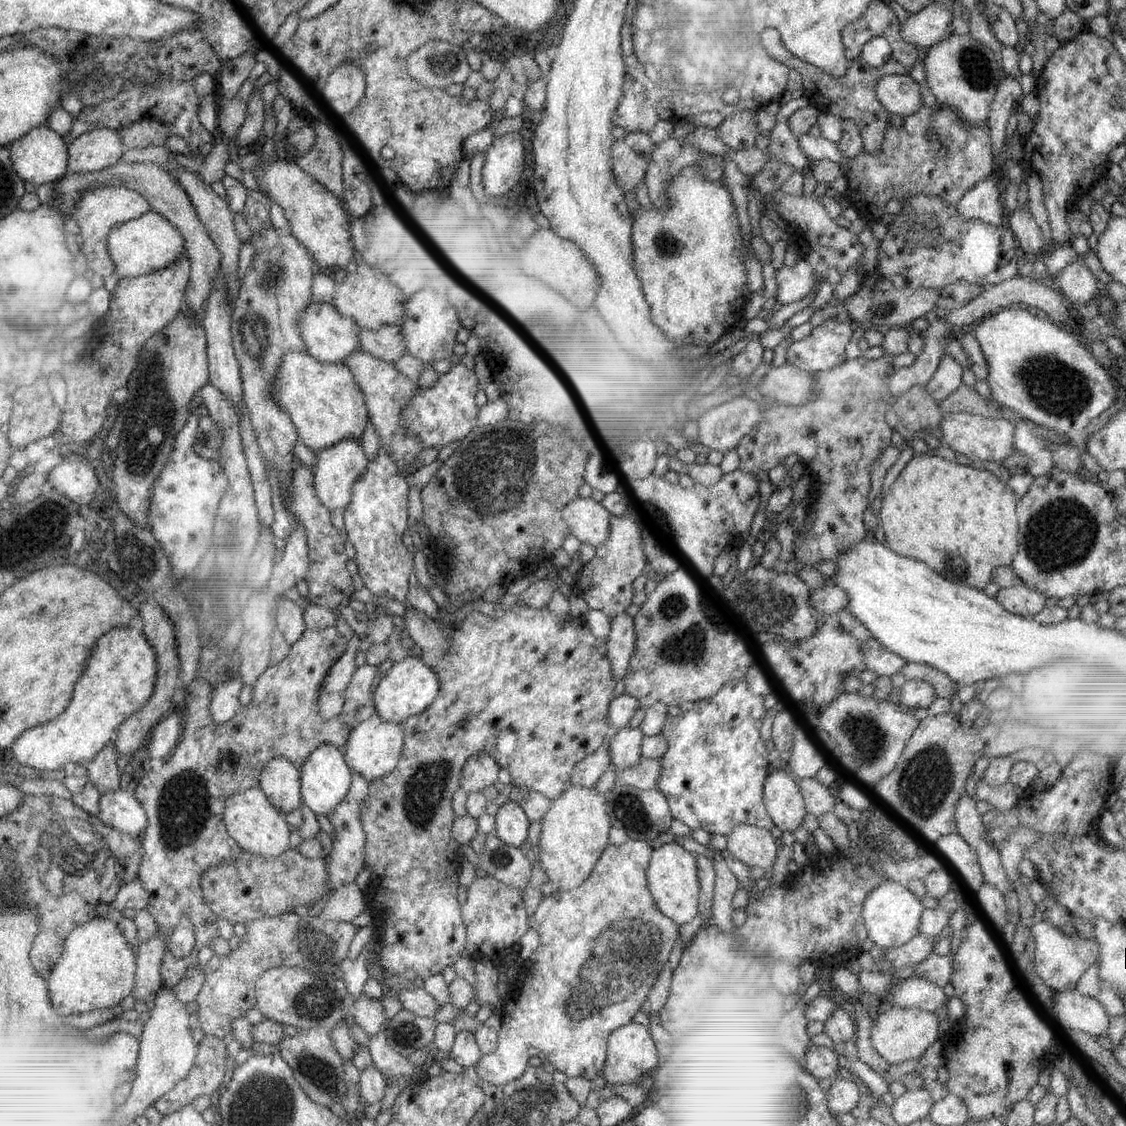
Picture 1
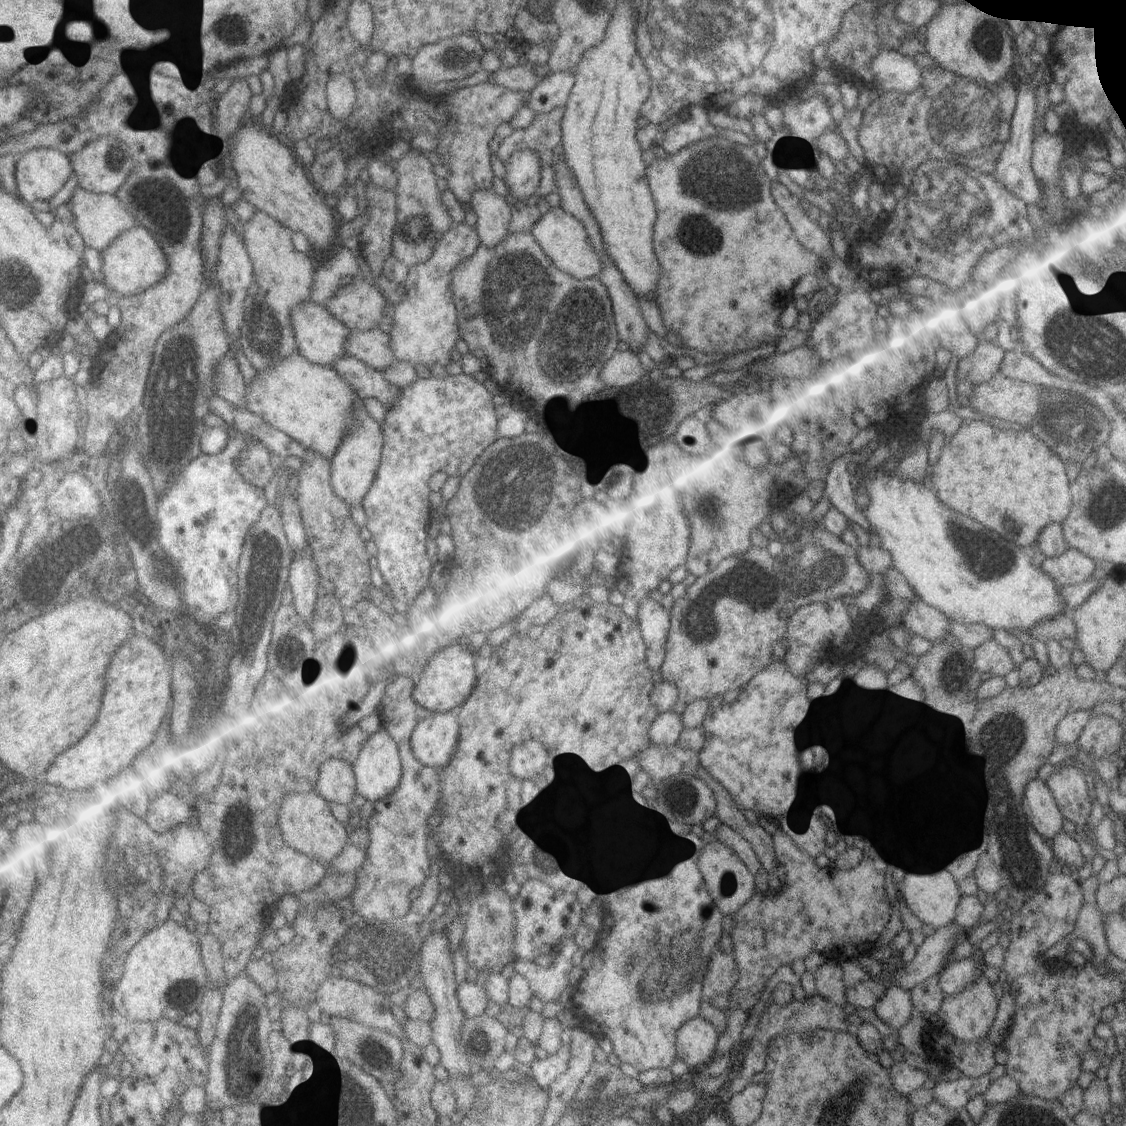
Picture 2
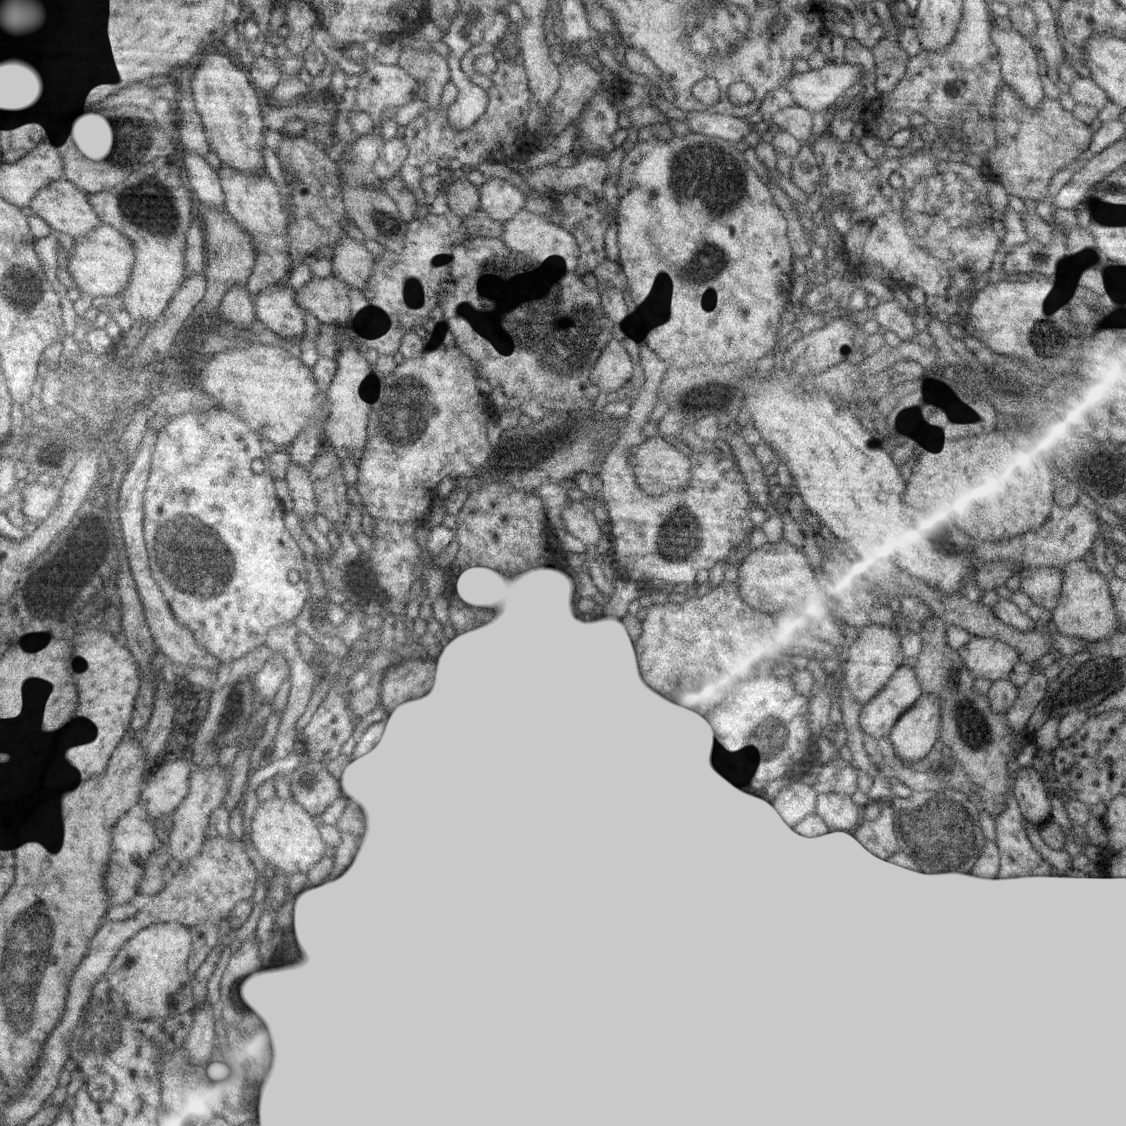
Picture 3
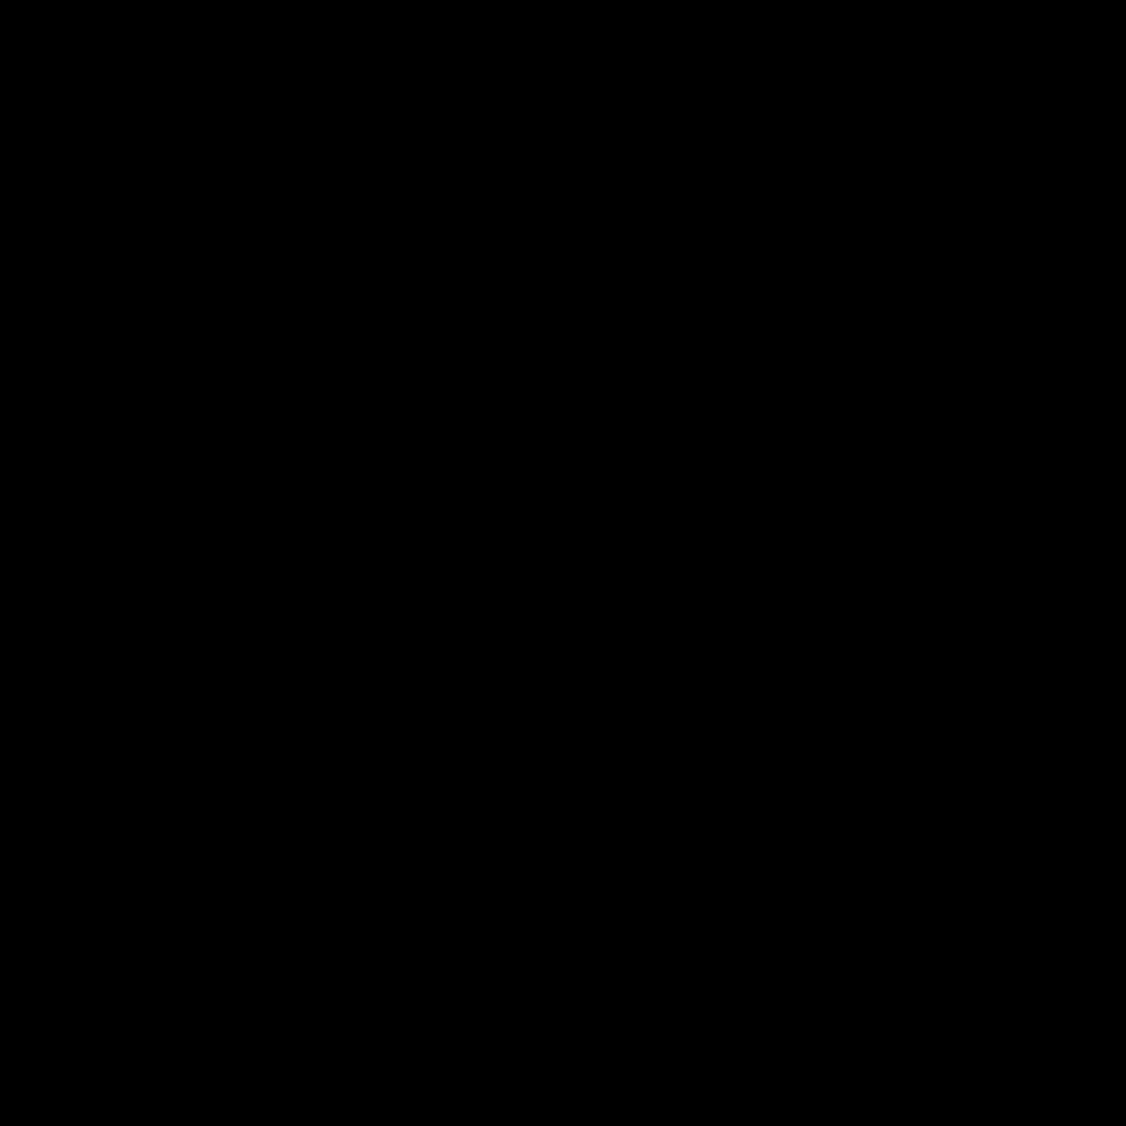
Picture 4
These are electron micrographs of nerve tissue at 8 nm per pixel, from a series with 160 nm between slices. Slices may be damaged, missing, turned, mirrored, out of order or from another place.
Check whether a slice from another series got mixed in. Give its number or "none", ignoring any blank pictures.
none

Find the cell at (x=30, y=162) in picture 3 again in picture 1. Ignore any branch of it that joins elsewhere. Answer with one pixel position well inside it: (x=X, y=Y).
(x=42, y=157)

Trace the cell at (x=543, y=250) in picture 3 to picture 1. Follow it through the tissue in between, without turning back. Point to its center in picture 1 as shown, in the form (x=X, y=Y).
(x=561, y=265)

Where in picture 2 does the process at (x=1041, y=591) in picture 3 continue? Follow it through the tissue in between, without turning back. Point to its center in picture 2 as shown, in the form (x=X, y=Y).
(x=1072, y=568)

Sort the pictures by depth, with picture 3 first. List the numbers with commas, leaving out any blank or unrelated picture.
3, 2, 1

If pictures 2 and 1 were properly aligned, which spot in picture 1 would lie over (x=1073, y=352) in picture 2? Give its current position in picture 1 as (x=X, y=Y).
(x=1023, y=387)

